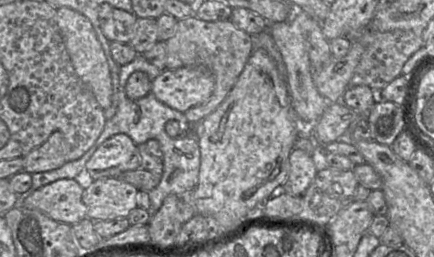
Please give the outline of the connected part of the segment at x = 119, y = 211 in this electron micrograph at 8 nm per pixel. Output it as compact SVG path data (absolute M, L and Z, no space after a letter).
M117 177L100 178L92 182L83 194L87 218L110 221L127 218L137 207L139 190Z

